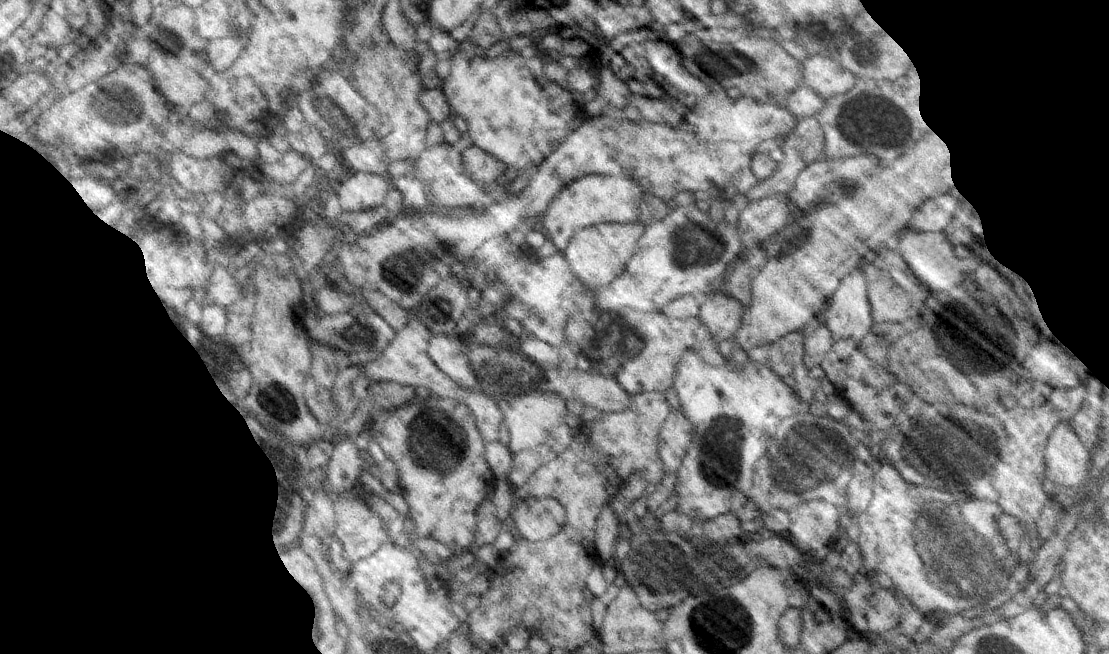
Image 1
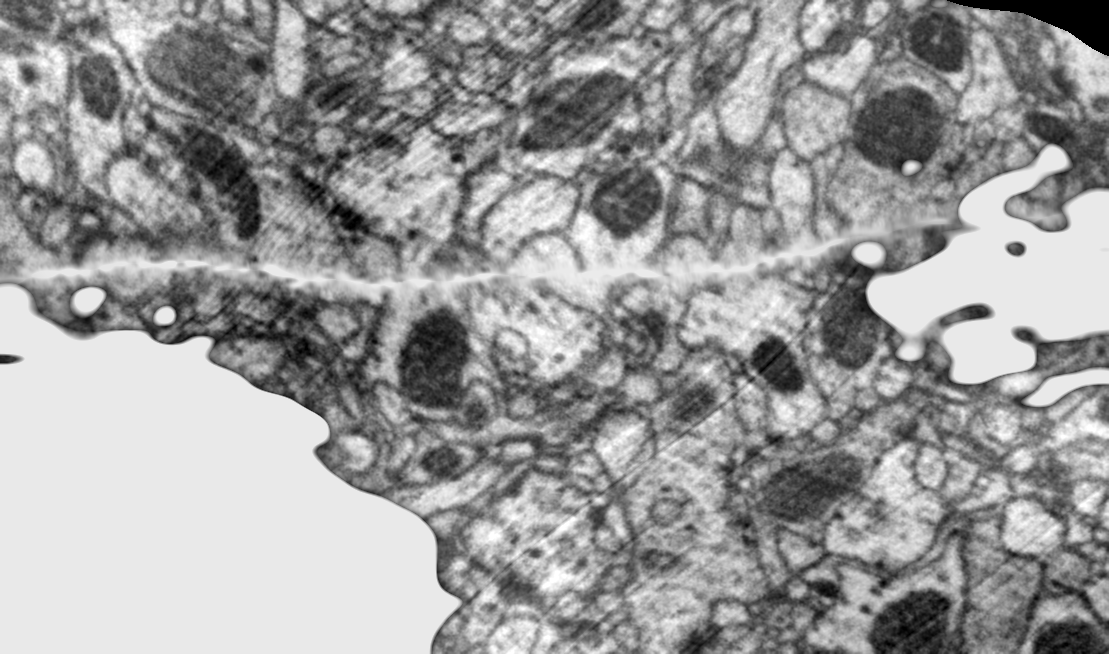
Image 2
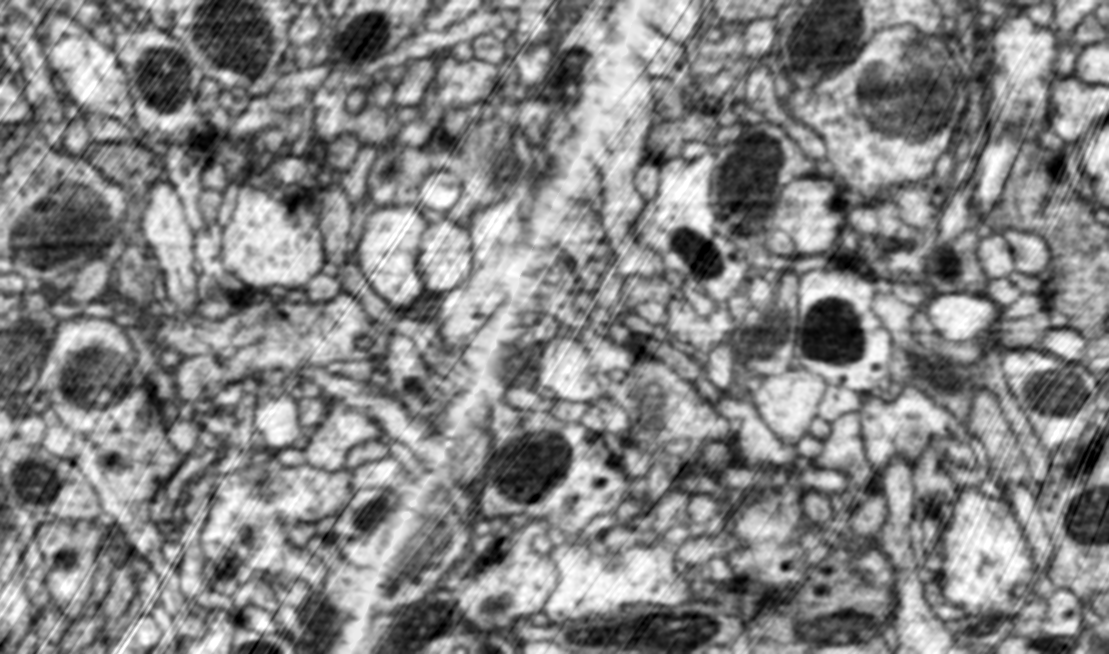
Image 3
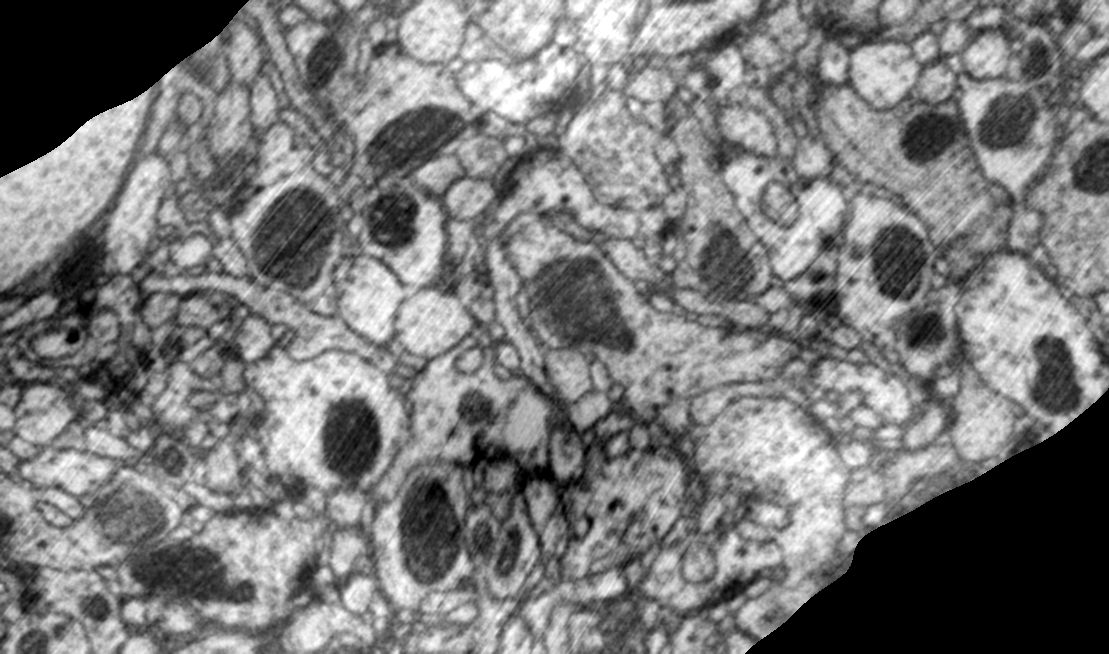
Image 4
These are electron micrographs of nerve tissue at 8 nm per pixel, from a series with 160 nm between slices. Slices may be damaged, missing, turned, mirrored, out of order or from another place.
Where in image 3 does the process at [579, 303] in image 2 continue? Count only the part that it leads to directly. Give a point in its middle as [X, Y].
[444, 261]

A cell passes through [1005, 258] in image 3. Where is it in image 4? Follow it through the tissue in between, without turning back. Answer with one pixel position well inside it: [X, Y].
[902, 3]

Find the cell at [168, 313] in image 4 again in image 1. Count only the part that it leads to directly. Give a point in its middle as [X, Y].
[665, 9]

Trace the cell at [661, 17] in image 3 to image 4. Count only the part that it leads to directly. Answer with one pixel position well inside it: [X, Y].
[433, 32]

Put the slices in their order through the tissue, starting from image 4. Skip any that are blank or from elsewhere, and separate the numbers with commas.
4, 2, 1, 3

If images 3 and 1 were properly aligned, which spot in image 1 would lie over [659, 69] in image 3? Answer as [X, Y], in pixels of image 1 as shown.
[832, 322]

